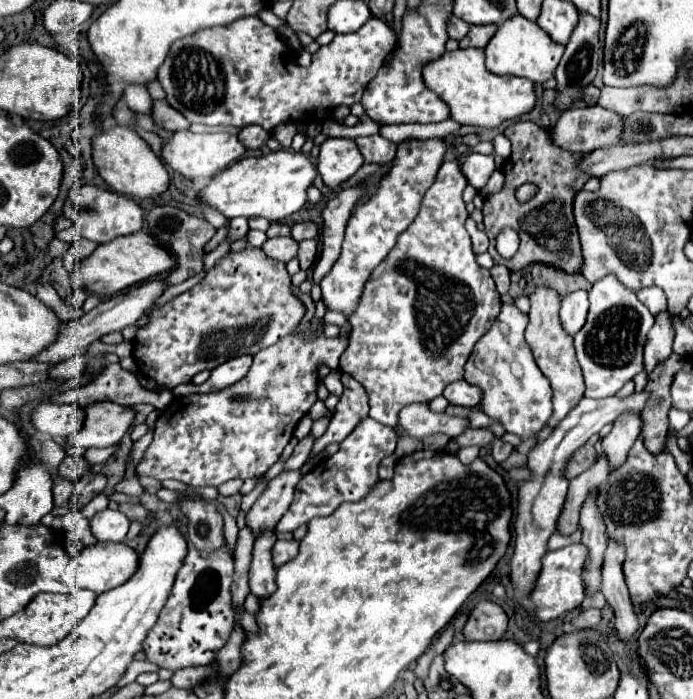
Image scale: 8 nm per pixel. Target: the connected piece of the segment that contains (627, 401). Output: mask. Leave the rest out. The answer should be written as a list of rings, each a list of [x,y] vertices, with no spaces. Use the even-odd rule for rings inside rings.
[[[633,392],[627,398],[605,398],[605,400],[579,400],[579,404],[557,424],[553,434],[535,446],[529,454],[529,472],[531,476],[521,484],[517,494],[517,508],[513,522],[515,542],[511,556],[511,582],[515,586],[515,598],[523,598],[531,592],[535,576],[541,570],[541,558],[547,552],[547,540],[555,532],[557,518],[561,514],[569,480],[565,478],[565,468],[569,458],[605,424],[613,422],[621,412],[641,412],[647,402],[647,392]]]

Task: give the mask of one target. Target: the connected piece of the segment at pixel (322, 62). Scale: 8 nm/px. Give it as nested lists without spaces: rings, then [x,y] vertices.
[[[249,16],[243,20],[235,20],[235,24],[199,30],[171,44],[163,66],[159,66],[157,80],[165,90],[167,102],[189,122],[201,122],[209,126],[223,124],[237,128],[257,124],[271,132],[283,122],[323,122],[337,106],[351,106],[359,102],[365,86],[375,78],[379,66],[395,48],[395,42],[397,36],[391,26],[387,26],[379,18],[369,18],[367,24],[363,24],[357,32],[335,34],[331,44],[321,46],[313,54],[311,66],[303,68],[295,62],[295,56],[287,42],[271,26],[263,24],[257,16]]]

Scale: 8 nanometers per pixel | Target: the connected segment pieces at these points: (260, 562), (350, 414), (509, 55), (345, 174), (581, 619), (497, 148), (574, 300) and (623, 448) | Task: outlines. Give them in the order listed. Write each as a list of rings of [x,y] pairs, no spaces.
[[[275,530],[259,532],[253,548],[253,562],[249,570],[249,586],[257,598],[263,598],[275,590],[277,568],[271,560],[271,548],[277,542]]]
[[[343,374],[343,394],[341,394],[341,400],[333,412],[333,418],[331,418],[331,424],[327,428],[327,432],[315,440],[315,446],[311,450],[311,456],[309,456],[309,462],[303,466],[303,474],[309,472],[309,468],[313,466],[313,458],[323,452],[323,448],[327,444],[339,444],[347,438],[347,434],[351,430],[355,430],[355,424],[359,424],[359,420],[365,420],[367,414],[369,414],[369,400],[367,400],[367,392],[365,388],[353,378],[353,376],[347,376]]]
[[[521,14],[513,16],[505,24],[501,24],[485,48],[487,54],[487,70],[499,76],[523,76],[535,84],[541,84],[553,78],[555,68],[563,56],[561,44],[555,44],[547,32],[543,32],[535,22],[523,18]]]
[[[327,138],[317,156],[317,170],[329,188],[337,188],[363,166],[363,156],[349,138]]]
[[[589,608],[589,610],[585,610],[585,612],[581,612],[577,618],[573,618],[573,626],[575,628],[593,628],[593,626],[597,626],[601,622],[601,610],[597,610],[597,608]]]
[[[497,134],[497,136],[493,138],[493,152],[495,152],[495,156],[507,158],[507,156],[511,154],[509,148],[511,148],[511,144],[509,144],[509,140],[507,140],[503,134]]]
[[[575,290],[575,292],[567,294],[567,296],[563,296],[561,312],[559,312],[563,328],[569,334],[579,332],[583,328],[583,324],[585,324],[587,310],[589,310],[589,300],[587,300],[587,292],[585,290]]]
[[[627,412],[627,416],[619,416],[619,420],[613,422],[613,430],[609,432],[607,438],[601,440],[603,452],[607,452],[611,462],[611,470],[623,464],[627,452],[631,450],[639,434],[641,434],[641,416],[631,416]]]

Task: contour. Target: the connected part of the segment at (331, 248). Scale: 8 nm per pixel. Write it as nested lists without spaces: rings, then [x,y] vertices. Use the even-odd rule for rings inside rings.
[[[359,188],[341,190],[323,208],[323,212],[321,212],[321,218],[323,218],[323,230],[321,230],[323,244],[321,244],[321,256],[319,256],[319,260],[317,260],[315,268],[313,268],[313,284],[319,284],[323,280],[323,276],[327,276],[327,272],[331,270],[335,260],[339,258],[345,224],[347,224],[347,220],[351,216],[353,204],[361,198],[361,194],[363,194],[363,190],[359,190]]]

